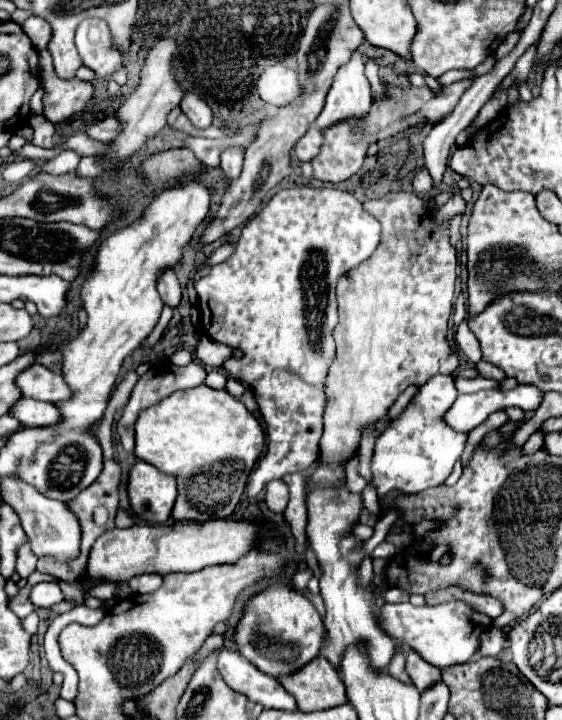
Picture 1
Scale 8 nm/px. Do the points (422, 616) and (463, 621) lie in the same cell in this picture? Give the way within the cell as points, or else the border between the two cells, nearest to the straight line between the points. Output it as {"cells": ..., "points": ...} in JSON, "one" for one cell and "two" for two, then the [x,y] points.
{"cells":"one","points":[[424,615]]}

